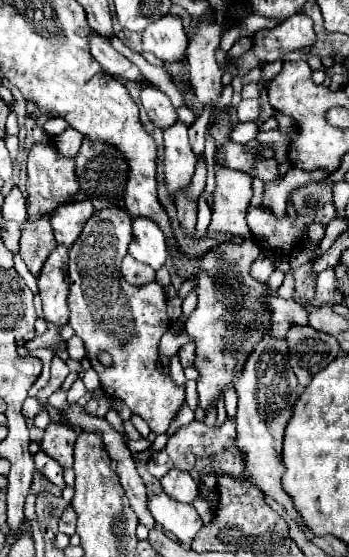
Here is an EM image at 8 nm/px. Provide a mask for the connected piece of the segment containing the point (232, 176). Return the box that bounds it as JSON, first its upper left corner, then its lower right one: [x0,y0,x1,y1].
[209,165,253,237]

